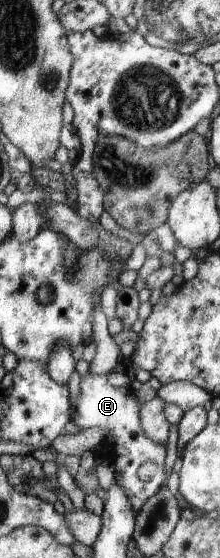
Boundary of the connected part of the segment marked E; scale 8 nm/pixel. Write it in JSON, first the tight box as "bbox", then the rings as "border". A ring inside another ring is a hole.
{"bbox":[71,370,166,513],"border":[[[89,370],[81,376],[80,394],[76,397],[75,404],[71,406],[71,420],[80,430],[86,430],[90,427],[101,427],[105,429],[105,440],[109,441],[110,448],[107,455],[109,460],[115,466],[115,483],[125,491],[129,497],[129,505],[137,513],[147,499],[157,495],[165,483],[165,451],[166,445],[161,445],[149,436],[145,435],[140,420],[140,409],[142,403],[135,397],[133,391],[127,387],[121,387],[120,384],[111,384],[106,381],[108,375],[93,375]],[[143,463],[155,463],[158,470],[149,481],[141,481],[137,471]]]}

